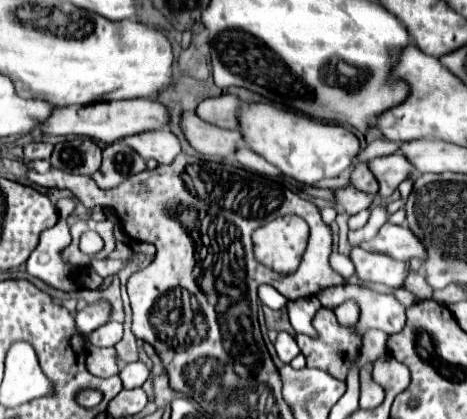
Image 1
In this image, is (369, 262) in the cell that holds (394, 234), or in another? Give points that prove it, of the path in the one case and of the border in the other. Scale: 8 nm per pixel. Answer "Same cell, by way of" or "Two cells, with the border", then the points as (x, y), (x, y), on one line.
Two cells, with the border (359, 246), (364, 251), (389, 255), (392, 259), (408, 264)

